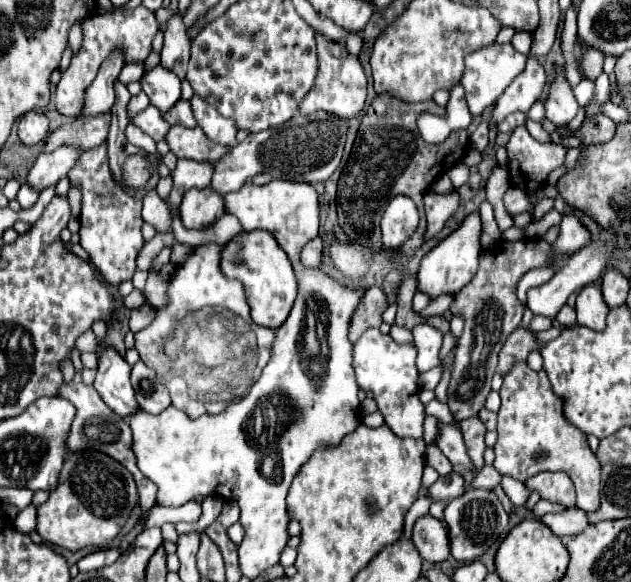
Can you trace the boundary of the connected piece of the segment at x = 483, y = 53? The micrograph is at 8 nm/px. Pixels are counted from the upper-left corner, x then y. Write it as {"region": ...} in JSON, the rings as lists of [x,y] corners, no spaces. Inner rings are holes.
{"region":[[[492,43],[488,47],[482,47],[474,53],[470,53],[466,57],[466,69],[462,75],[462,87],[466,89],[466,101],[468,101],[470,113],[474,117],[480,117],[484,113],[484,109],[488,109],[504,93],[504,89],[510,85],[510,81],[518,73],[522,73],[526,61],[528,61],[528,57],[518,53],[510,43],[506,43],[506,45]]]}

